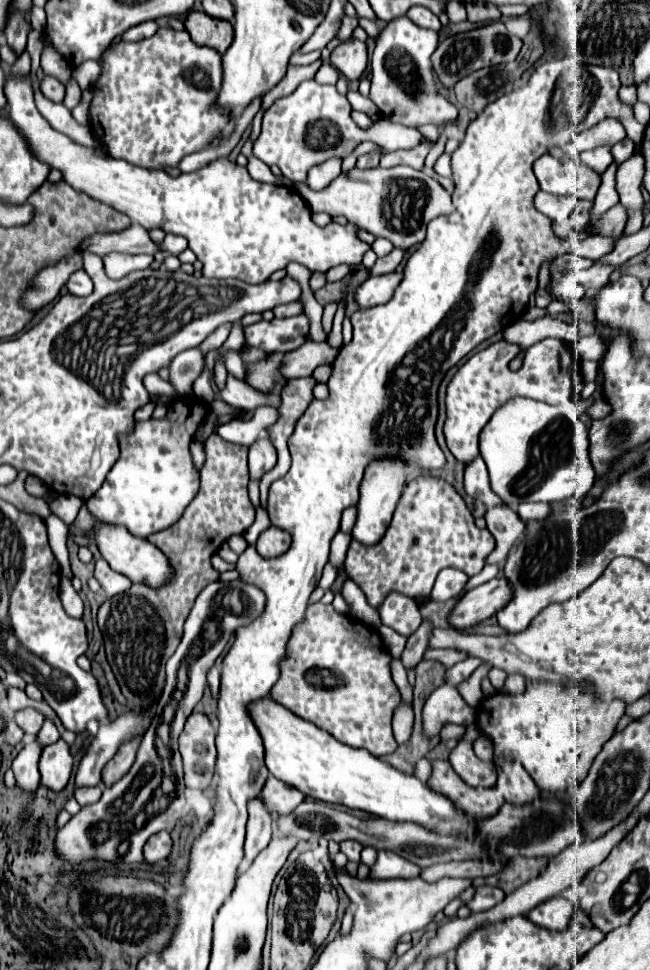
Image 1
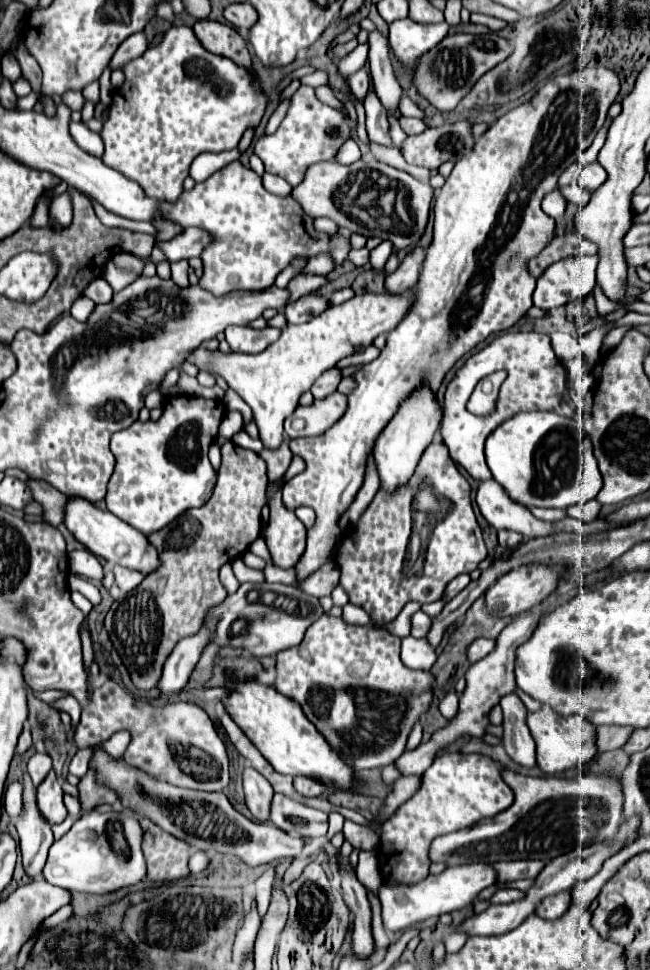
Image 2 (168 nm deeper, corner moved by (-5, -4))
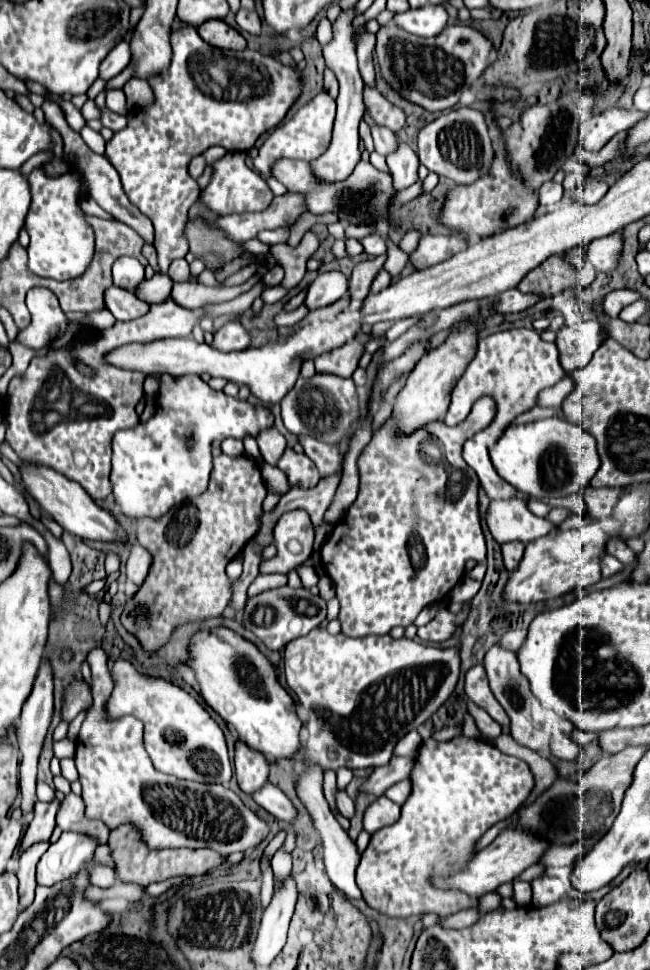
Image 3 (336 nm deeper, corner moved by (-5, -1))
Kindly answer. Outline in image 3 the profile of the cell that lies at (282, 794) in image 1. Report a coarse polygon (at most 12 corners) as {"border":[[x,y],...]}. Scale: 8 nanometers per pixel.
{"border":[[313,628],[285,646],[305,764],[389,762],[457,648]]}

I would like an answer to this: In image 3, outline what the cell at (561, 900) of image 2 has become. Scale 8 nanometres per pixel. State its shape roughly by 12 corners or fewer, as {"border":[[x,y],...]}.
{"border":[[535,878],[533,906],[555,904],[569,892],[559,878]]}

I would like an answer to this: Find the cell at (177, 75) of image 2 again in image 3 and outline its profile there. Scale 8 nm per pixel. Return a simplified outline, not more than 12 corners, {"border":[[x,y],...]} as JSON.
{"border":[[171,32],[155,100],[105,158],[155,228],[157,264],[189,252],[193,156],[249,150],[301,70]]}

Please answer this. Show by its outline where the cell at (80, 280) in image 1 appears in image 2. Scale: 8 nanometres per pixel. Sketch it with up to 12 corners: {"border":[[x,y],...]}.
{"border":[[95,279],[85,295],[95,303],[109,303],[113,289],[105,279]]}

